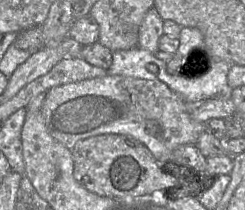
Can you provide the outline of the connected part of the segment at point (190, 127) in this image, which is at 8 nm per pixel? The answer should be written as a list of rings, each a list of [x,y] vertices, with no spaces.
[[[106,75],[102,77],[82,80],[79,82],[55,86],[46,92],[46,97],[41,108],[41,113],[43,115],[45,125],[51,137],[70,150],[73,148],[75,143],[79,140],[101,134],[118,134],[118,135],[130,136],[141,142],[150,150],[155,160],[160,164],[162,164],[166,160],[170,160],[171,153],[178,146],[183,144],[195,144],[199,135],[203,131],[205,131],[205,123],[201,123],[192,119],[188,114],[188,112],[186,111],[186,102],[182,100],[176,93],[174,93],[165,83],[161,82],[160,80],[146,80],[146,79],[139,79],[139,78],[120,76],[120,75],[115,75],[115,76]]]

